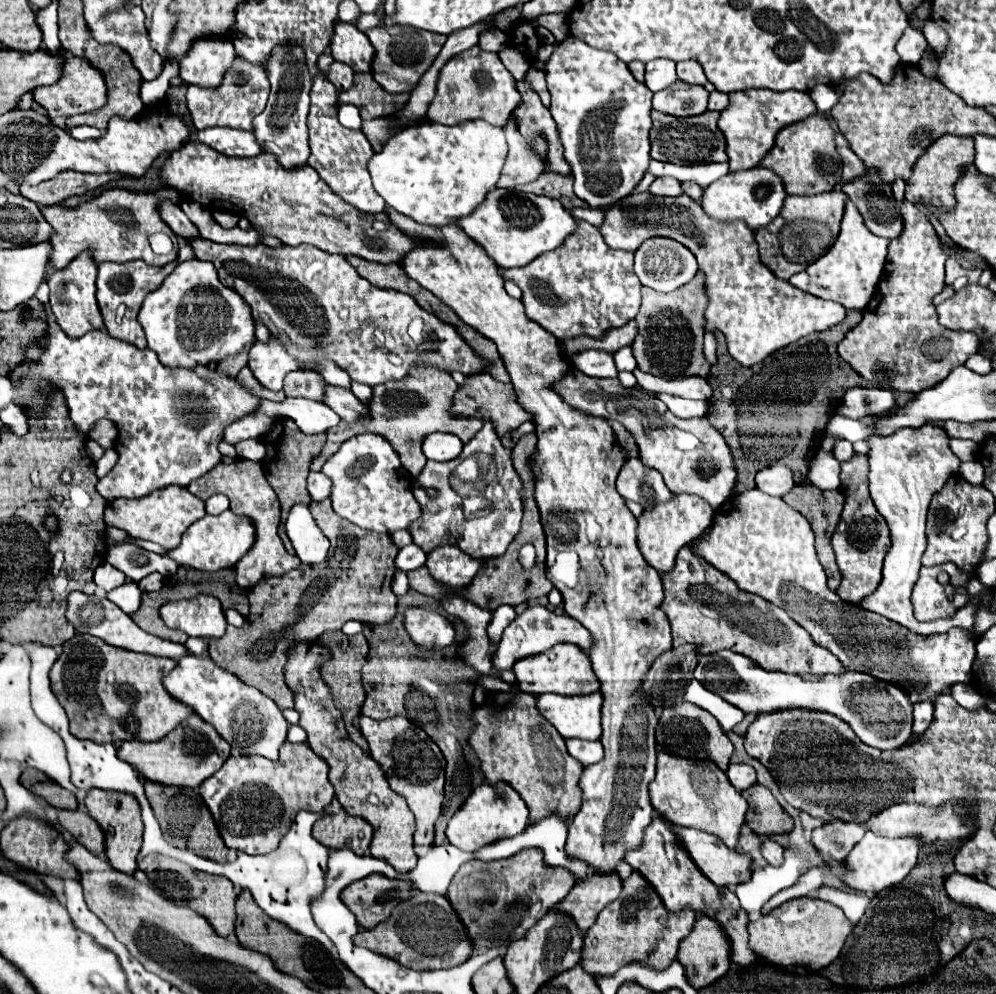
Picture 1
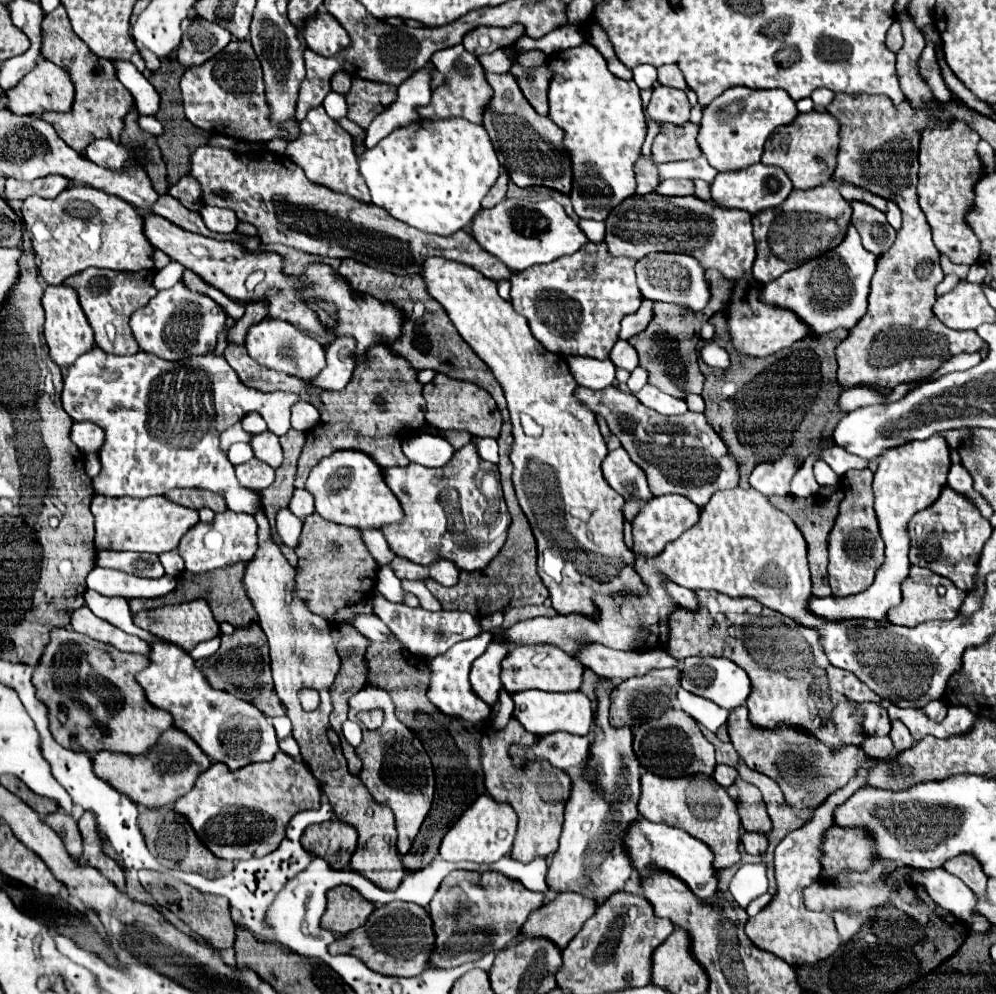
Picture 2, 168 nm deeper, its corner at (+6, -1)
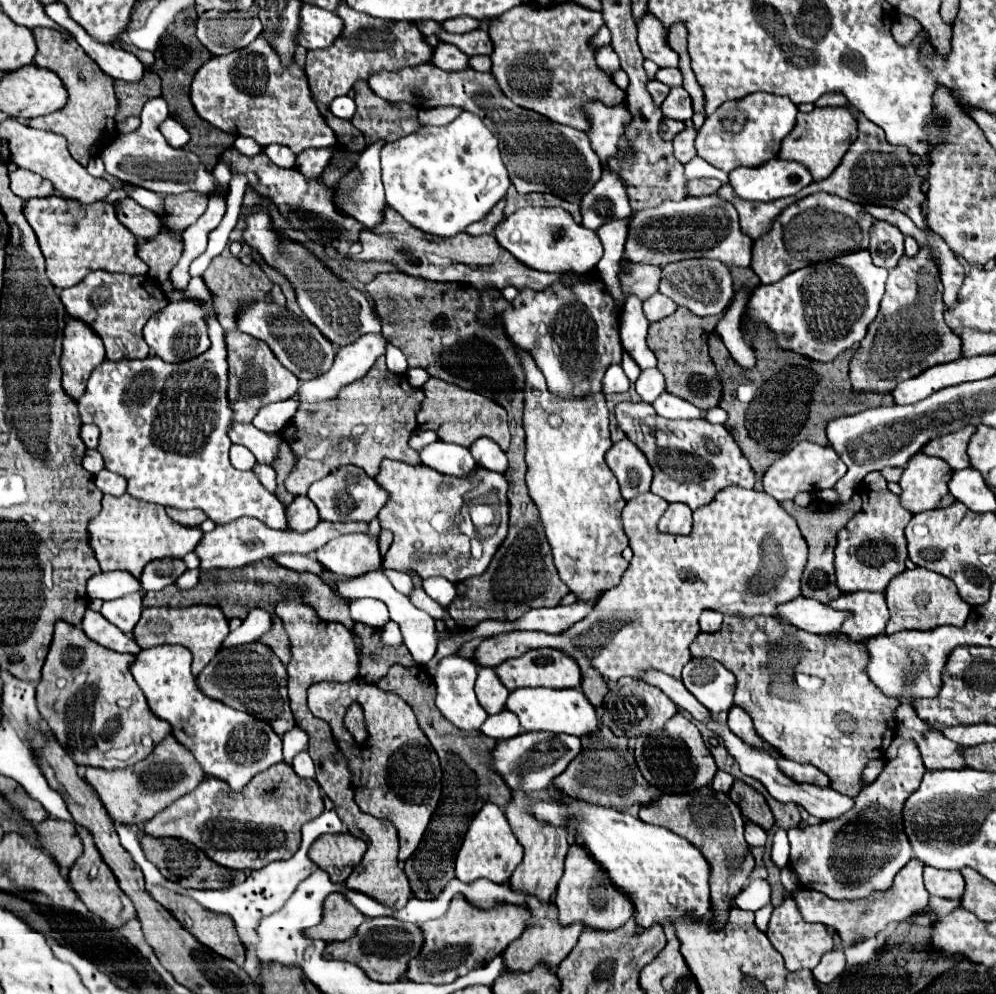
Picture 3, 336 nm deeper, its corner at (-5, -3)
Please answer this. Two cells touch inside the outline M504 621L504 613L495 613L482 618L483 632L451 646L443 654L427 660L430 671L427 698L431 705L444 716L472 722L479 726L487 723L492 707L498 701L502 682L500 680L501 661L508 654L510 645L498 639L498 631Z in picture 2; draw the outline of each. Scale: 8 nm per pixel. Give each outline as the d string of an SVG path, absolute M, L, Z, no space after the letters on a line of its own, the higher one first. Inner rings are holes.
M495 613L487 618L482 618L480 624L483 627L483 632L471 638L458 642L451 646L443 654L438 654L436 658L427 660L427 666L430 671L429 687L427 690L427 698L431 705L444 716L457 718L461 721L472 722L479 726L480 722L487 723L492 712L492 707L483 702L477 694L475 694L470 683L470 670L473 661L479 658L489 644L497 638L498 631L501 630L501 625L504 621L504 613Z
M495 638L485 652L473 661L470 670L470 683L475 694L490 707L498 701L502 682L500 680L501 661L509 652L510 645Z

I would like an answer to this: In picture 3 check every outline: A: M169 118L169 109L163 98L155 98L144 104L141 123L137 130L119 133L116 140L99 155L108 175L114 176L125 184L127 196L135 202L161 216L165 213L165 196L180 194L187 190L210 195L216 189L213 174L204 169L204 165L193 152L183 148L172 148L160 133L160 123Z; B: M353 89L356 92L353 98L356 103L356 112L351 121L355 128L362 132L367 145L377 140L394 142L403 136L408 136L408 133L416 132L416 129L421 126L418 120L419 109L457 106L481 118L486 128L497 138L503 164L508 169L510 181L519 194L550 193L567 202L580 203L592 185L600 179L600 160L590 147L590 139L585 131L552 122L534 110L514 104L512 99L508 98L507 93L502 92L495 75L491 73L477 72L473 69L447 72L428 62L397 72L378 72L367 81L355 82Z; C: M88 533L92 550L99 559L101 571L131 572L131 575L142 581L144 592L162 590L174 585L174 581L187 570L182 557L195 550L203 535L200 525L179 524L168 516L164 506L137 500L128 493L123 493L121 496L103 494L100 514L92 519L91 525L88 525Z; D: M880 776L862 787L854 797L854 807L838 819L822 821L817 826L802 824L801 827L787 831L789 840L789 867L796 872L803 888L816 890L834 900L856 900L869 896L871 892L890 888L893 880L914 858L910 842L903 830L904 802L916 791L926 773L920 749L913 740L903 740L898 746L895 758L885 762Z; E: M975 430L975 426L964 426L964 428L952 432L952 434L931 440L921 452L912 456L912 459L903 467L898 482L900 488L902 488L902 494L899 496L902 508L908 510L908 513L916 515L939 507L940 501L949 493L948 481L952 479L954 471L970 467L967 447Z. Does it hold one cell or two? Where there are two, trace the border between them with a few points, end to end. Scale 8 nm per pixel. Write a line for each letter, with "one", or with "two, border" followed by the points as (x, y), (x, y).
A: two, border (125, 184), (150, 189), (164, 197)
B: two, border (367, 81), (367, 85), (381, 97), (390, 101), (409, 101), (417, 110)
C: two, border (181, 558), (163, 556), (152, 559), (143, 566), (140, 578)
D: one
E: two, border (921, 452), (941, 457), (955, 470)

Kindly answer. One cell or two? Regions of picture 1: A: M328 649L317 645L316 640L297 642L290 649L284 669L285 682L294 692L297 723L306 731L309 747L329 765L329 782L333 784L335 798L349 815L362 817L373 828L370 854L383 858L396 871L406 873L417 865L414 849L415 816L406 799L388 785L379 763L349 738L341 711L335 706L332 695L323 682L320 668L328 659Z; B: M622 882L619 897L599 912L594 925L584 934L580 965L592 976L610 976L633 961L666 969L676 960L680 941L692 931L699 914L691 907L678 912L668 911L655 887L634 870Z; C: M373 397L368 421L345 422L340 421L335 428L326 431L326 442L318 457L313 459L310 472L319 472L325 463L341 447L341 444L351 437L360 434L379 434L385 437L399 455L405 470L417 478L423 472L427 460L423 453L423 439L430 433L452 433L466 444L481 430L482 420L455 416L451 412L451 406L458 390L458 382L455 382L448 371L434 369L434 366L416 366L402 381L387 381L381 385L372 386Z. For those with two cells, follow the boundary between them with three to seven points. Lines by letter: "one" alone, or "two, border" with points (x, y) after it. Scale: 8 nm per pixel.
A: one
B: one
C: one

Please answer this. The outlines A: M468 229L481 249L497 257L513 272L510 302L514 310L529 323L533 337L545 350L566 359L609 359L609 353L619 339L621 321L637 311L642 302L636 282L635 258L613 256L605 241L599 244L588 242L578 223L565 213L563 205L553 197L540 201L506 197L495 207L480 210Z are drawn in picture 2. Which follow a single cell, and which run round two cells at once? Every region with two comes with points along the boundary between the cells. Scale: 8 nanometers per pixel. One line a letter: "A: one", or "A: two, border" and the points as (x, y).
A: two, border (588, 242), (580, 250), (562, 255), (546, 263), (531, 265), (524, 270), (513, 272)

